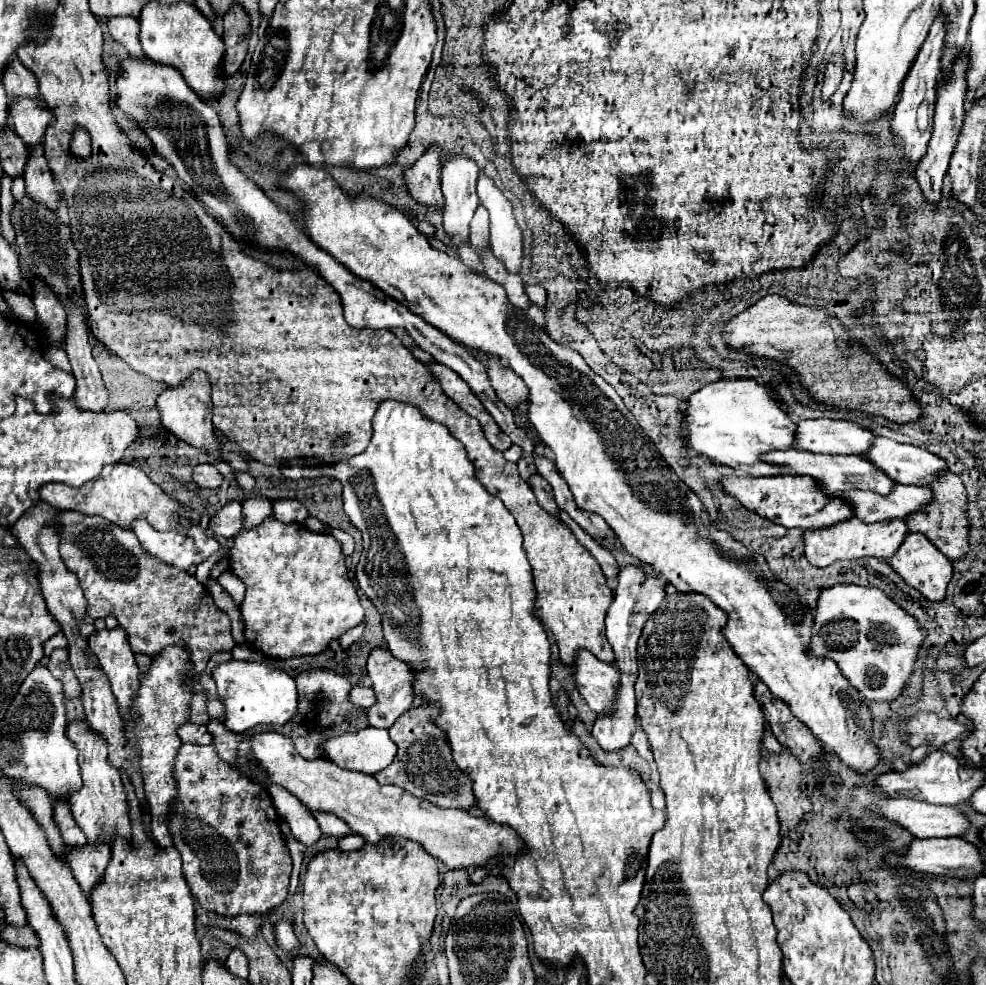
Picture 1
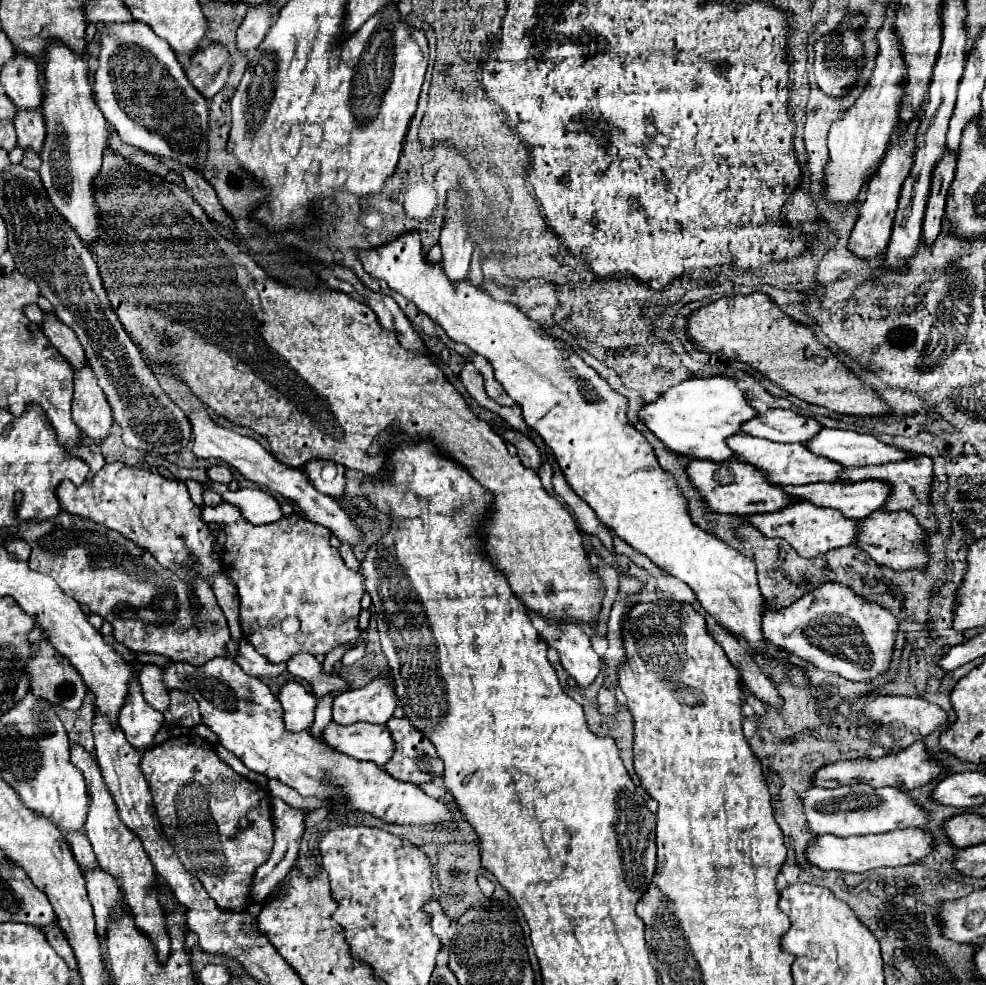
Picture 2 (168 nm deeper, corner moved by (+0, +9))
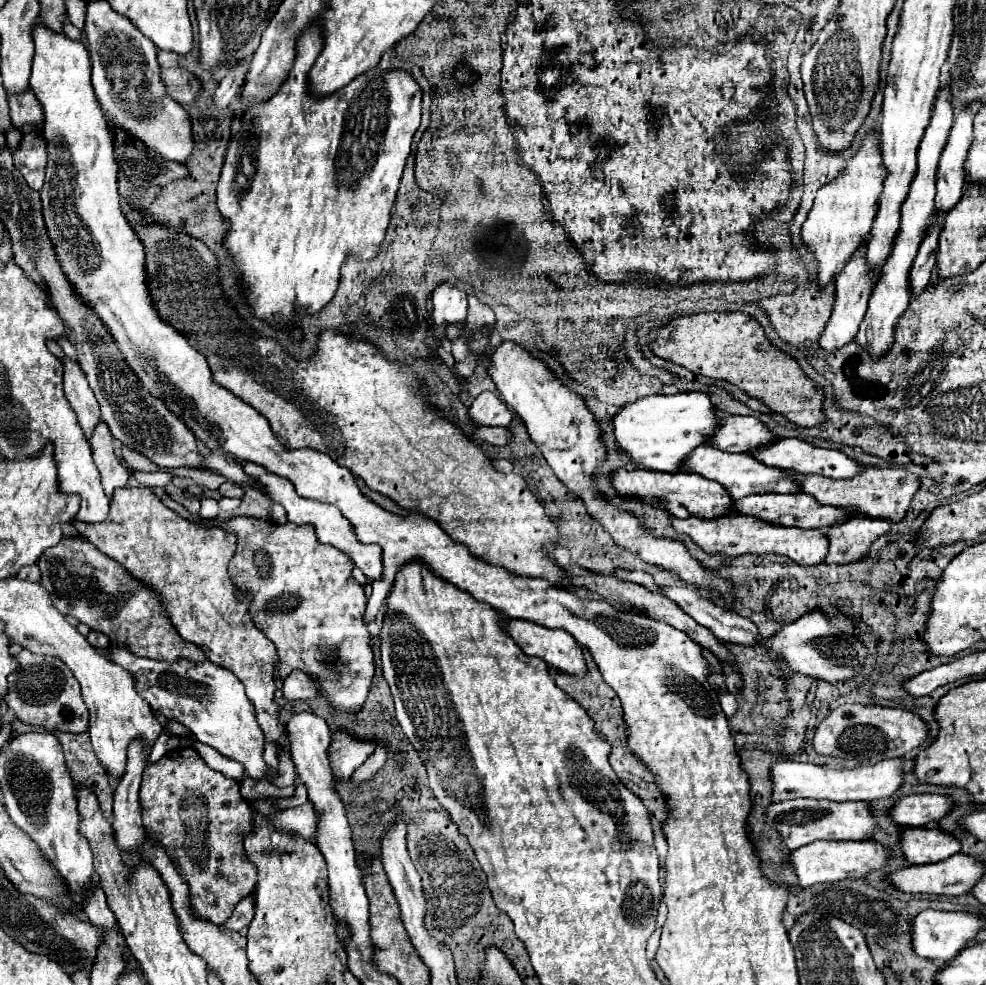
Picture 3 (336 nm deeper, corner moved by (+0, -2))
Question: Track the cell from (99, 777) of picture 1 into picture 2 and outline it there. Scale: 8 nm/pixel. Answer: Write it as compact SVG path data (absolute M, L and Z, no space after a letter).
M74 744L70 754L72 754L72 764L82 770L84 780L88 784L90 808L88 808L84 832L86 832L88 840L92 842L96 862L102 870L110 872L116 878L116 882L120 884L120 890L124 894L124 902L130 906L130 912L134 916L136 926L152 938L152 942L158 950L158 958L160 958L160 962L164 962L170 954L170 938L166 932L164 912L158 904L158 892L154 890L154 884L156 884L154 866L152 866L152 862L142 846L142 840L134 832L130 832L130 828L120 820L116 802L112 800L112 794L108 792L108 786L104 784L104 776L100 772L100 764L96 764L96 758L92 758L92 754L88 750L80 748L80 744Z

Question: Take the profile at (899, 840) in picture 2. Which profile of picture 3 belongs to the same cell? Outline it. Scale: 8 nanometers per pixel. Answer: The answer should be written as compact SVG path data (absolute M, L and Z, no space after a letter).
M816 841L798 847L796 851L790 851L790 855L784 857L784 863L788 863L798 875L800 887L810 887L816 883L860 879L872 871L882 869L886 865L886 857L888 857L886 849L876 841Z

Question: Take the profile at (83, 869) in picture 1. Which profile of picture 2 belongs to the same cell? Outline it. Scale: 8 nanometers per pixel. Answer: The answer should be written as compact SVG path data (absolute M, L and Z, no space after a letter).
M94 868L92 872L88 872L86 878L86 888L88 888L88 898L94 906L94 916L96 916L96 932L100 934L100 938L104 938L106 934L106 926L108 926L108 916L110 916L110 908L120 902L122 892L118 890L118 882L104 872L102 868Z

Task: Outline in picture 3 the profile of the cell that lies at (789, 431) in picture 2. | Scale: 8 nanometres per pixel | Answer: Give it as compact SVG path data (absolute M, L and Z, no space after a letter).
M730 415L720 419L716 435L712 435L712 447L728 453L744 453L768 445L774 439L776 437L756 417Z

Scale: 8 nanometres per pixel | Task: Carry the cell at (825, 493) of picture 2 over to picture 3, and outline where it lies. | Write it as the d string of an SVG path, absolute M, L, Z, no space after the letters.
M776 493L748 495L748 497L738 499L738 501L732 503L732 513L756 517L756 519L776 523L776 525L784 525L784 527L800 527L800 529L824 529L824 527L830 527L834 523L842 523L842 521L848 519L848 515L844 511L840 511L838 507L820 505L820 503L816 503L816 499L812 499L812 495L804 495L804 493L794 493L794 495L776 495Z

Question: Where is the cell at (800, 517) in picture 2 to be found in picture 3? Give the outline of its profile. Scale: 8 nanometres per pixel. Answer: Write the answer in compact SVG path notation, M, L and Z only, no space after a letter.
M724 515L716 519L672 519L672 527L678 533L688 535L696 545L700 545L706 553L722 553L728 557L740 555L786 555L798 565L818 565L824 561L828 553L828 539L820 529L796 529L796 527L780 527L772 523L764 523L760 519L748 519L744 515Z

